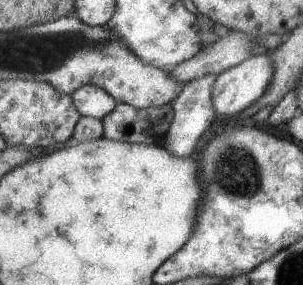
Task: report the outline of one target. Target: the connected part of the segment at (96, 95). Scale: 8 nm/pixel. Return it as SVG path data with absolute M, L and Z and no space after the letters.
M93 84L80 85L79 89L69 94L69 97L80 116L91 116L97 119L107 115L116 104L106 91Z

